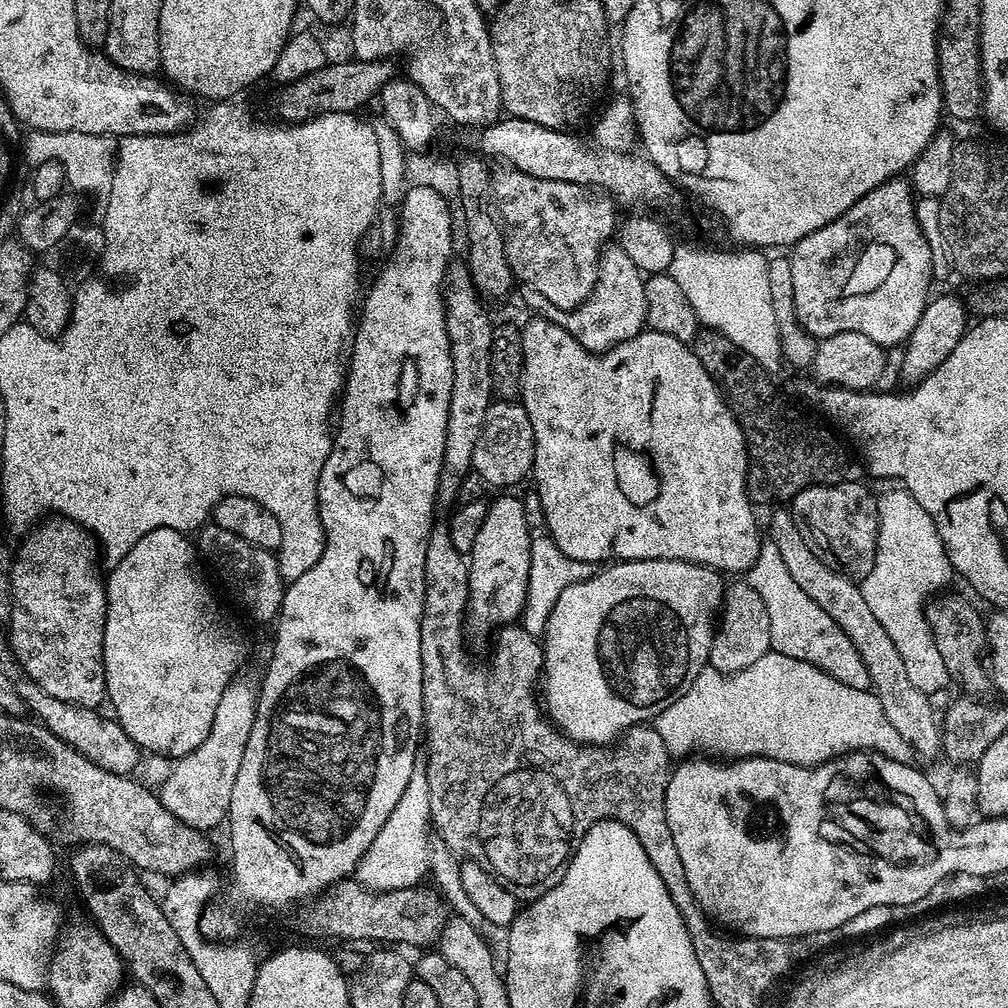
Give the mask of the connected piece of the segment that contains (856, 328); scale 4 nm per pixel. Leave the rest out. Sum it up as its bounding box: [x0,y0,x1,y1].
[790,178,934,346]

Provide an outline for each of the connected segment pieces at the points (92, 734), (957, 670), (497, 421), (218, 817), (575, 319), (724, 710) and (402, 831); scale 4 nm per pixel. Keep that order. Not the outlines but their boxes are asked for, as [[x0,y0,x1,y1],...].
[[18,675,141,776],[924,594,990,694],[472,398,534,490],[158,678,258,830],[562,243,648,354],[654,651,910,766],[354,758,430,892]]

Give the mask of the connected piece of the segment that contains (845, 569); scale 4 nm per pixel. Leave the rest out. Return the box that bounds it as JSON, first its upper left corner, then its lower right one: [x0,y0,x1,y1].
[790,478,878,582]

